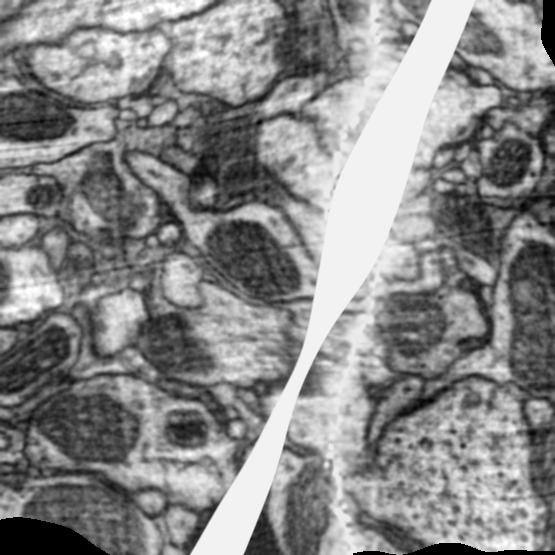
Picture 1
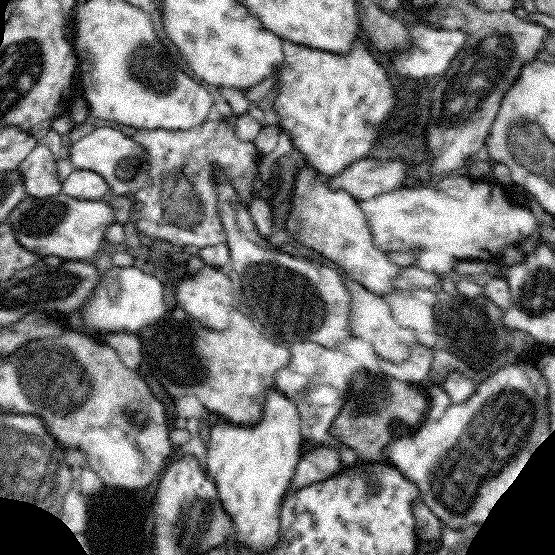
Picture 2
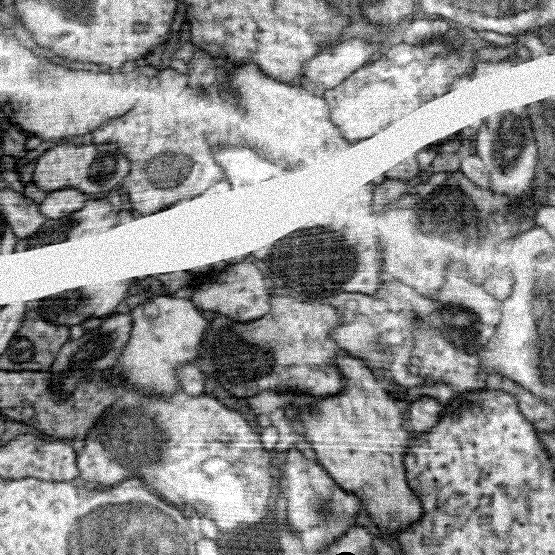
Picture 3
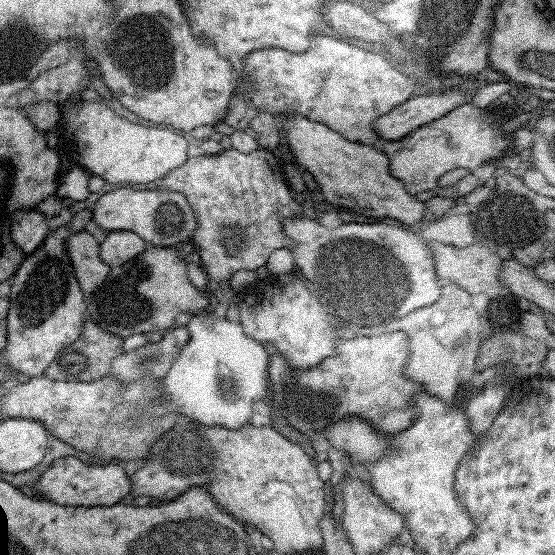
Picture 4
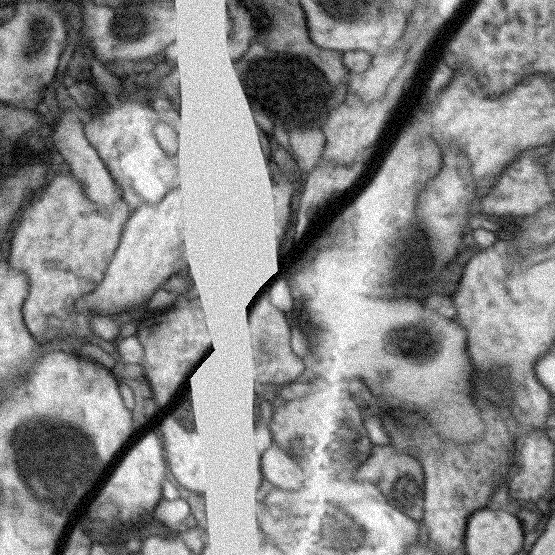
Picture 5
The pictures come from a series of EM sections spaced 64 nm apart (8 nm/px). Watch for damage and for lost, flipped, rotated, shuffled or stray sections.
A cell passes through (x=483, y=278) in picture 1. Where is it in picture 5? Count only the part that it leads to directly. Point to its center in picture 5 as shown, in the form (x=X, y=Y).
(x=360, y=61)

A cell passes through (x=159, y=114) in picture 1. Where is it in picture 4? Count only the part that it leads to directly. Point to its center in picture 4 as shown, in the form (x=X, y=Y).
(x=243, y=142)

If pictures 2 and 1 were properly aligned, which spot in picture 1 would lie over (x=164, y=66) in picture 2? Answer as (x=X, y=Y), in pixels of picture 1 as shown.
(x=44, y=111)

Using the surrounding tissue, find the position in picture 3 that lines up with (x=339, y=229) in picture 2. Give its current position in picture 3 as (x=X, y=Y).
(x=310, y=126)

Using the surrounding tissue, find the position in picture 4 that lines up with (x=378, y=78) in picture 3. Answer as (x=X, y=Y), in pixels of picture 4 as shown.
(x=442, y=133)

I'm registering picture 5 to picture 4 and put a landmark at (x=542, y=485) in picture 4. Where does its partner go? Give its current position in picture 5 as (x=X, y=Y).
(x=494, y=7)

